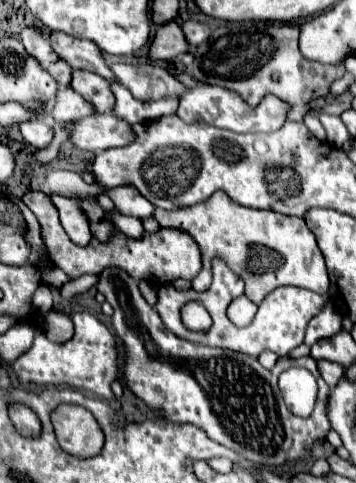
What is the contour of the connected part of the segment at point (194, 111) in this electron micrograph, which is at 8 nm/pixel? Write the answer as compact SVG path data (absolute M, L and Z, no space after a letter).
M197 84L183 94L177 114L187 122L193 122L201 116L201 120L205 120L207 124L213 124L217 128L225 128L231 132L275 132L285 124L289 108L291 108L289 104L285 104L273 94L265 96L257 106L249 106L235 92L227 92L221 86Z

